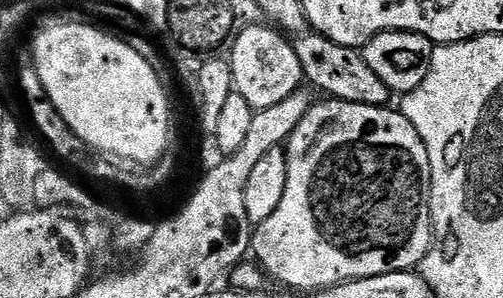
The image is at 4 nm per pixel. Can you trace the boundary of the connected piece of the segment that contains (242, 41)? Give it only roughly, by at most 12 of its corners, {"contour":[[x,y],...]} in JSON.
{"contour":[[268,24],[231,39],[235,93],[265,110],[304,82],[295,45]]}

